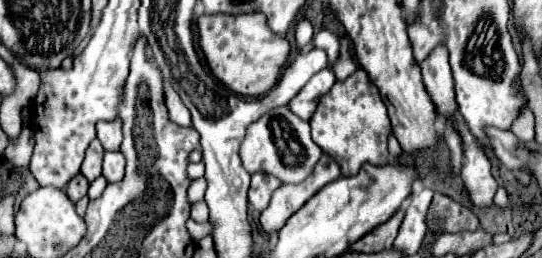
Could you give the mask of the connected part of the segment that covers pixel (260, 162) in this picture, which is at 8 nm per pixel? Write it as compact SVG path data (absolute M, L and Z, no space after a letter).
M279 106L265 112L259 120L249 124L245 140L241 142L241 160L249 174L269 172L281 180L281 184L299 184L313 174L315 164L321 158L321 148L311 140L309 122L295 116L289 106Z

